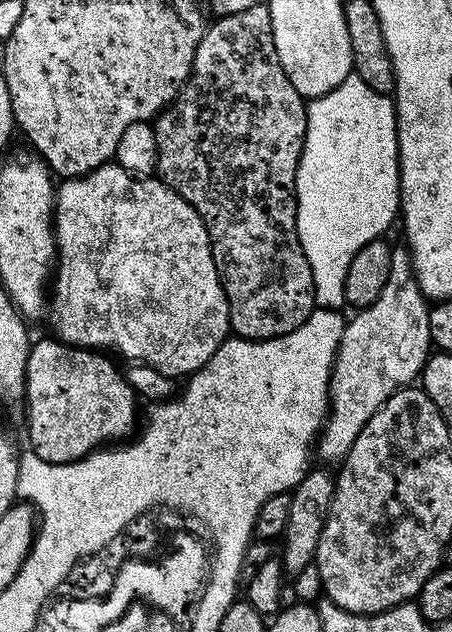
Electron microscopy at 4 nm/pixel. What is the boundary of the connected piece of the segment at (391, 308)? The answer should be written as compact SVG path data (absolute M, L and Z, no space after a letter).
M394 247L391 256L391 271L387 278L386 286L379 294L379 298L371 306L358 309L348 319L344 332L340 338L340 346L337 348L337 356L334 360L333 371L329 379L330 409L327 419L322 425L322 431L318 437L315 452L324 459L324 463L342 461L346 453L355 442L355 438L362 432L363 426L370 421L387 398L407 385L410 385L424 371L425 364L432 351L430 338L430 303L422 294L418 280L414 276L412 257L406 247Z

